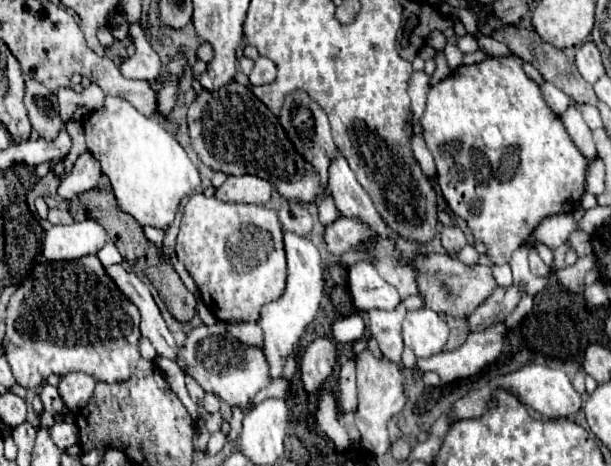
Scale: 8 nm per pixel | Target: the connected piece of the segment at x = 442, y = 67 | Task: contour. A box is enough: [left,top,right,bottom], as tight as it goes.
[430,51,450,85]

